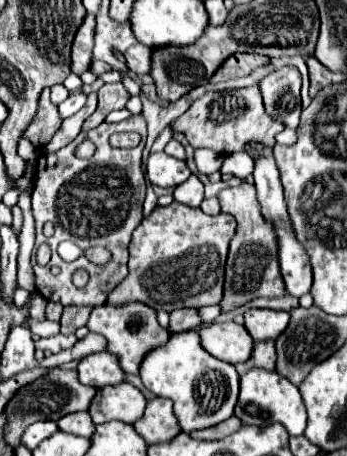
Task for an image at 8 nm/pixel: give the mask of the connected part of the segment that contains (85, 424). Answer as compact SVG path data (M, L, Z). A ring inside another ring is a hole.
M85 411L71 413L63 419L59 419L57 425L65 433L73 433L73 435L81 435L81 437L91 437L95 433L95 423L91 421L91 415Z

